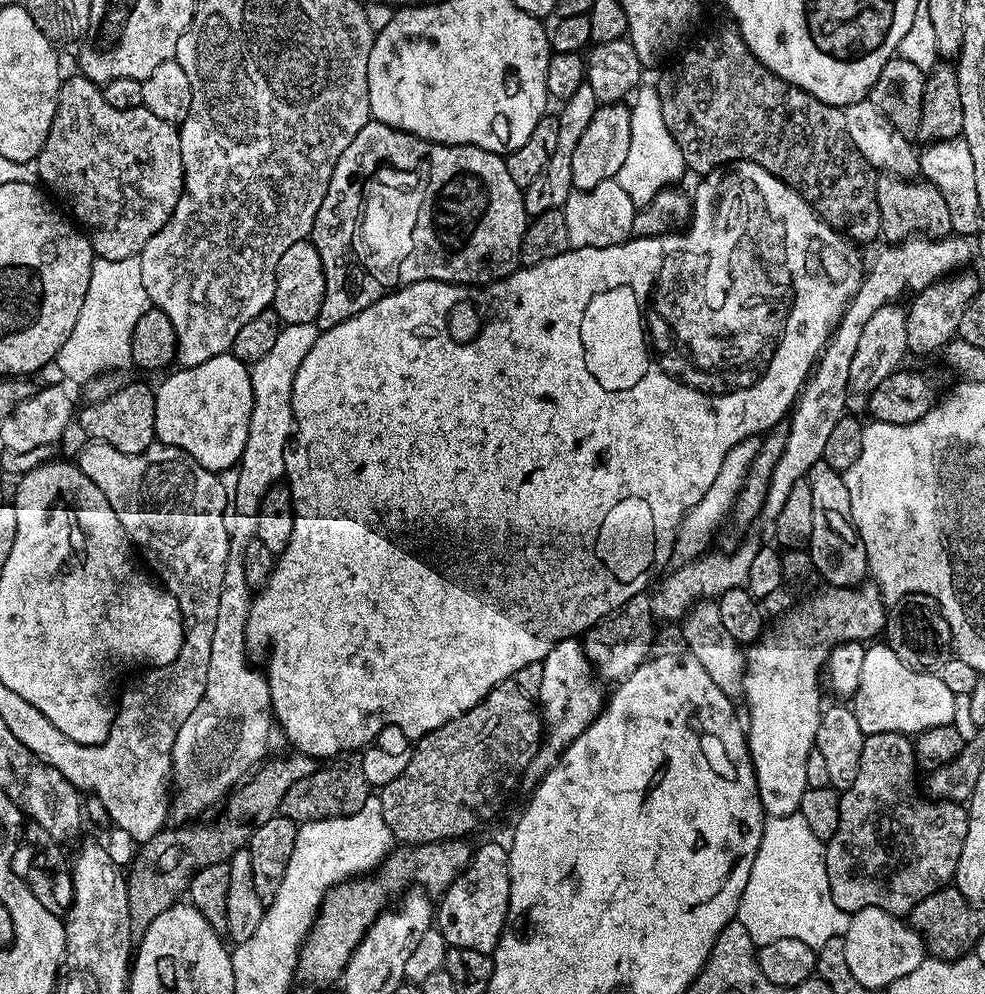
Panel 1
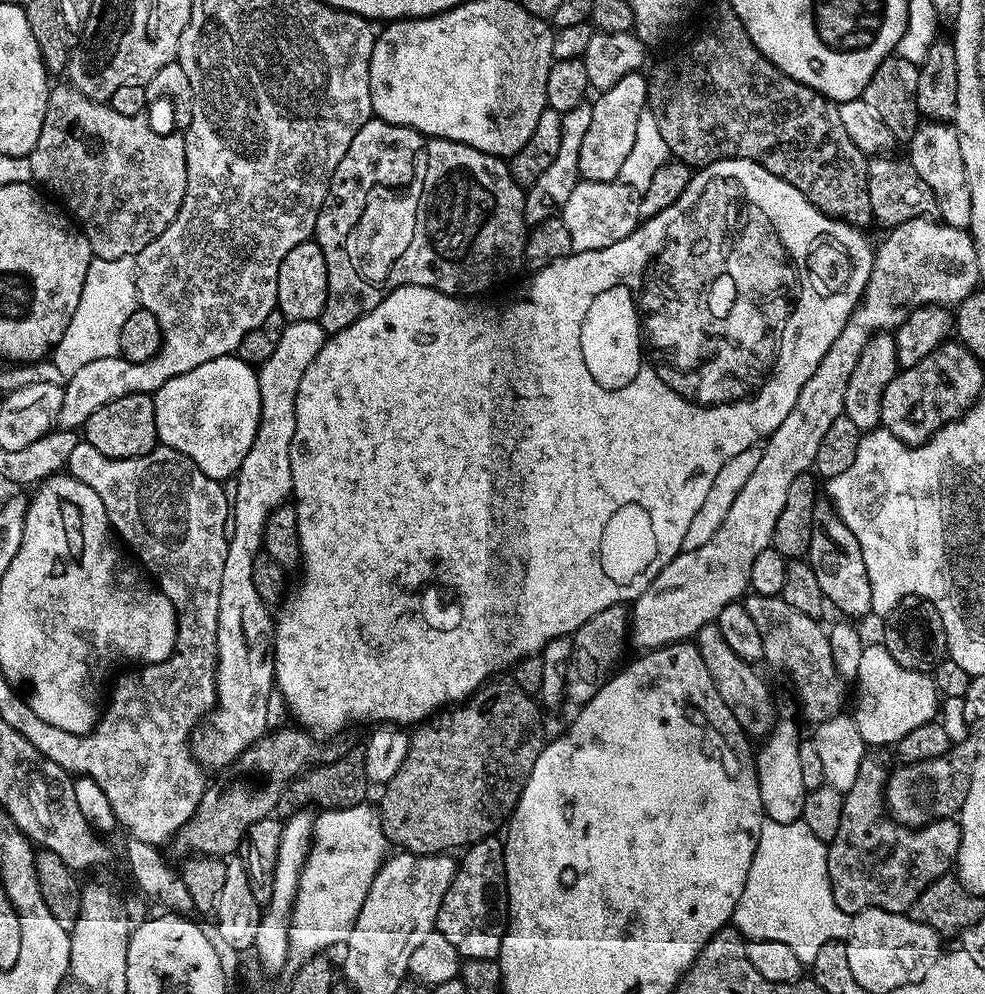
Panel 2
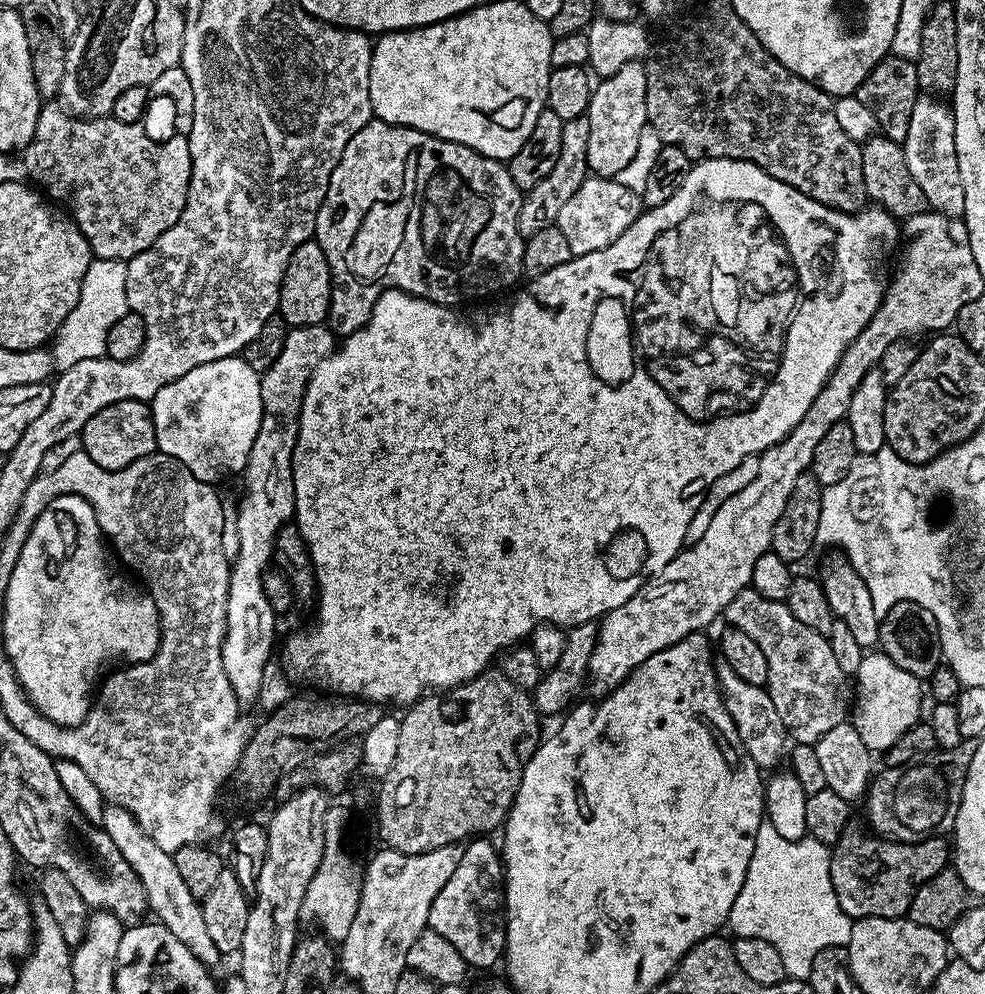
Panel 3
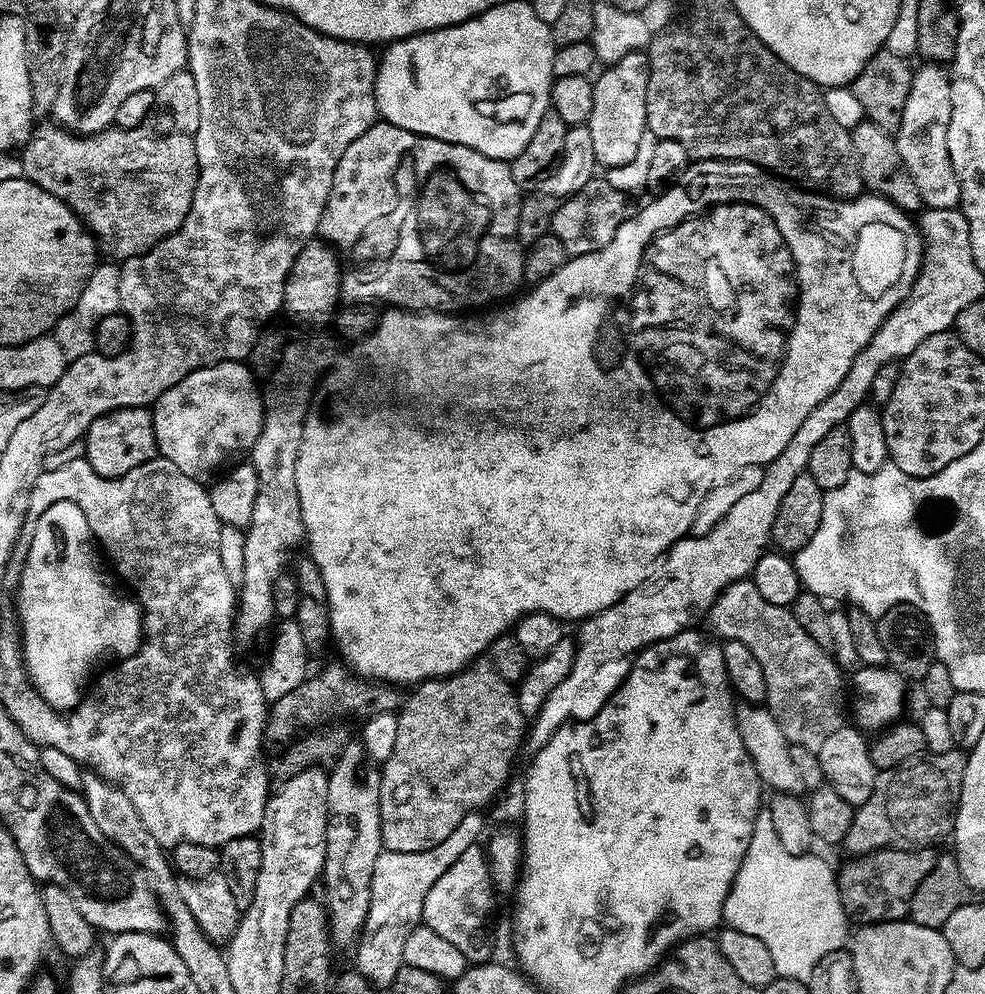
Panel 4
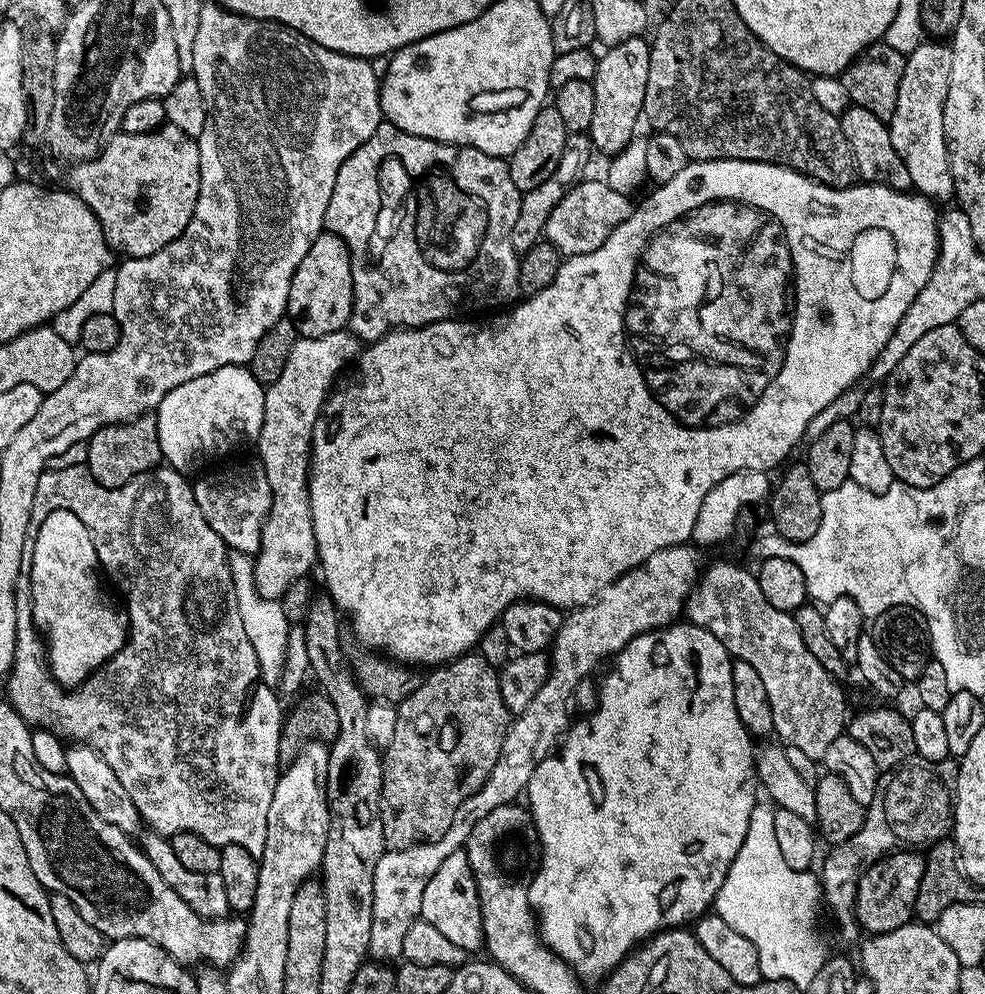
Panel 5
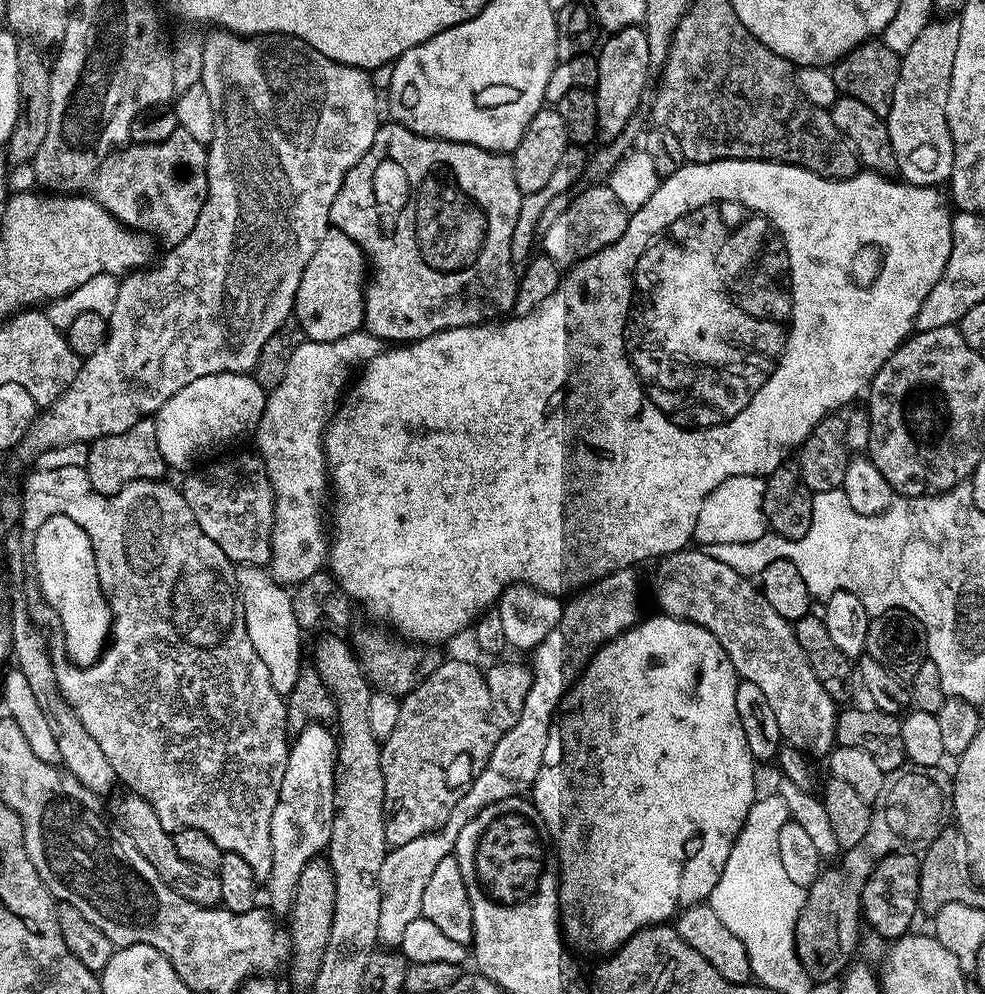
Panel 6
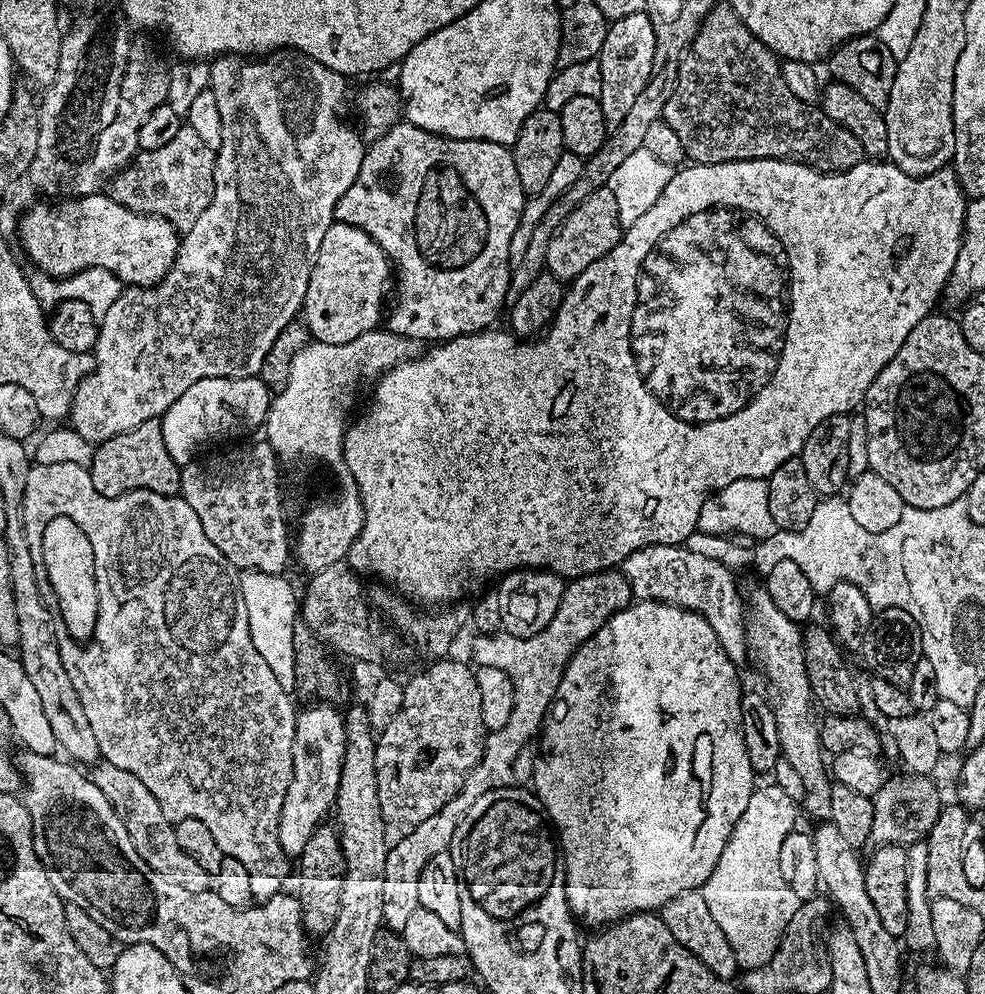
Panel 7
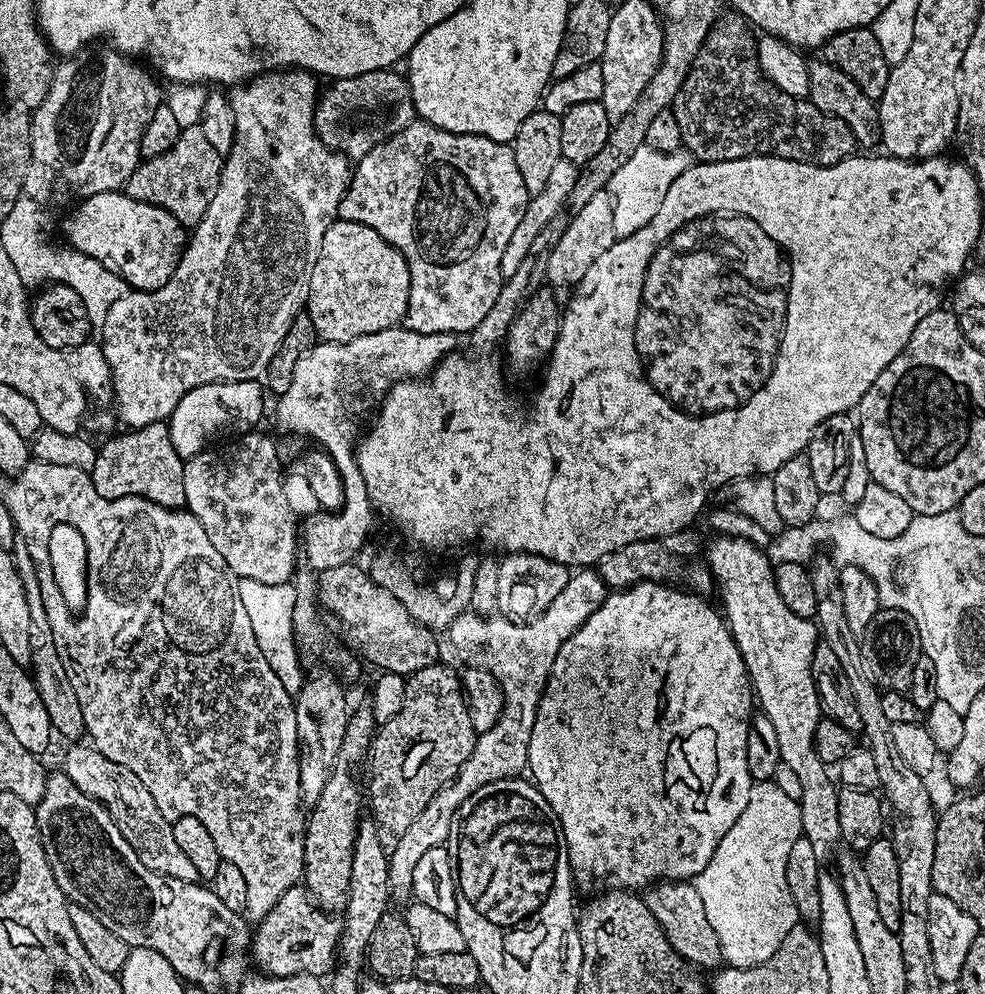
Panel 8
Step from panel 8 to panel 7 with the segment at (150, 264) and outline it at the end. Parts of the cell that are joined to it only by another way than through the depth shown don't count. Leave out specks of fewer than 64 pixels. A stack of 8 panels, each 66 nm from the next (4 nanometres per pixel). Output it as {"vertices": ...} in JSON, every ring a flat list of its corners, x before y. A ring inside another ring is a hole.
{"vertices":[[111,195,78,196,59,202,33,203,18,221,18,241,24,252,36,263,35,267,45,276,63,278,73,276,87,268,105,268,119,278,121,285,133,288,150,288,162,282,174,266,180,248,180,234,175,226,161,216,143,216,112,200]]}

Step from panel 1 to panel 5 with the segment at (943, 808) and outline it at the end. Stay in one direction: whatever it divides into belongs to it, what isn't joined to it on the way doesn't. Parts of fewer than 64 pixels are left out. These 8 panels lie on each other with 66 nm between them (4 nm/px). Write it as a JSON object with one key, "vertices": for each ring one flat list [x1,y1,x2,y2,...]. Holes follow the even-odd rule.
{"vertices":[[897,850,876,861,867,868,858,881,856,890,856,923,865,933,875,934,888,930,898,930,898,926,913,923,915,910,915,896,918,894,919,883,922,882,925,857,916,850]]}

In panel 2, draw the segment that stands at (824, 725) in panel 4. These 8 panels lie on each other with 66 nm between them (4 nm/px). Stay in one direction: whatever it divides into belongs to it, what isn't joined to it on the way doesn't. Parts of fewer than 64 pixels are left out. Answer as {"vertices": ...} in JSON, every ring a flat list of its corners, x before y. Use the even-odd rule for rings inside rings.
{"vertices":[[747,595,744,605,761,635,764,660,784,670,794,682,803,714,817,724,843,711,847,685,834,666,828,632,815,617,798,613,780,596]]}

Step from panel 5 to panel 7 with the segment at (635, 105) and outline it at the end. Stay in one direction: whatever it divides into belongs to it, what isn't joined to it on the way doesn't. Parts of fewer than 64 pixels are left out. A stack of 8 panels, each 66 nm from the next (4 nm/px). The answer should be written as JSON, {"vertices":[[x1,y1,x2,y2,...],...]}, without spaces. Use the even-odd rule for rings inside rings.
{"vertices":[[647,11,626,14,626,18,611,21,598,59,602,70,602,94,598,99,609,129,614,129,634,107,634,101,638,94,642,94,642,86,646,86,654,66,654,26]]}

